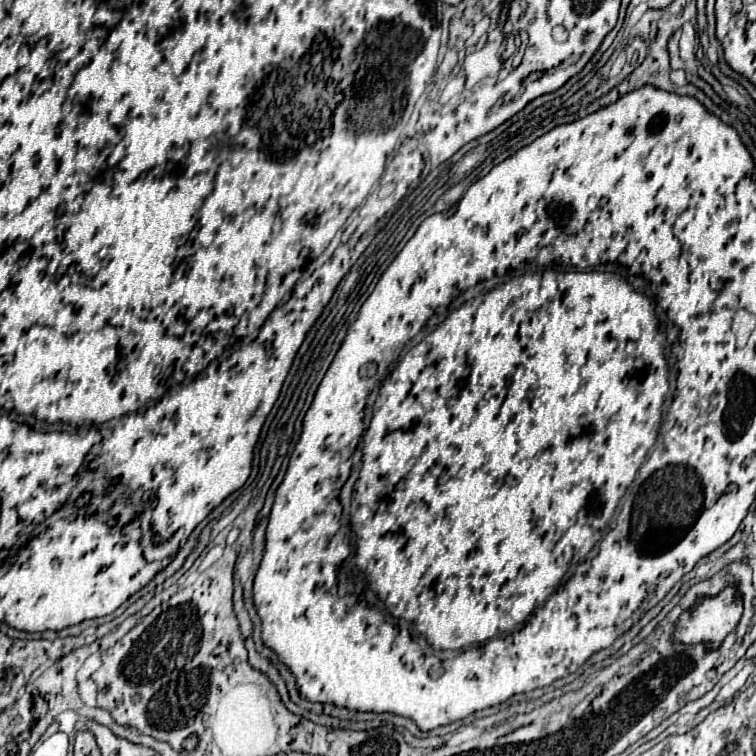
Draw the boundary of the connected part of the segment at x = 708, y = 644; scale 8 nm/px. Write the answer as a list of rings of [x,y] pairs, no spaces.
[[[737,584],[723,588],[723,592],[715,596],[697,596],[695,604],[677,618],[671,640],[681,642],[681,644],[701,644],[703,642],[705,650],[711,652],[719,648],[719,644],[723,644],[723,640],[737,628],[741,614],[743,614],[743,594],[739,592]]]

